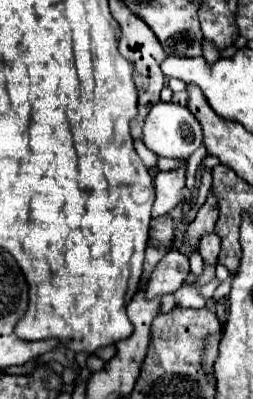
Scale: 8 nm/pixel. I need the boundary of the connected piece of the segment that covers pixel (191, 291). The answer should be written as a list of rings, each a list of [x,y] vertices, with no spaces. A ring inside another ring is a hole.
[[[197,283],[195,285],[183,285],[179,293],[175,293],[175,299],[177,299],[177,305],[181,307],[205,307],[205,299],[203,295],[199,293],[199,287]]]

